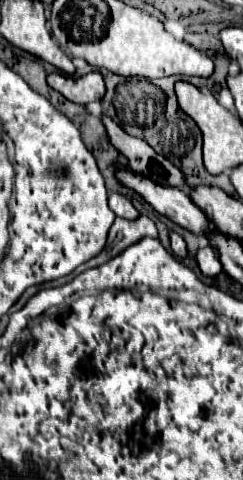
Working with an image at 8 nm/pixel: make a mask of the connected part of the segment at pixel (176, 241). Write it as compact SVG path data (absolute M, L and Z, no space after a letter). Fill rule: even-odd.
M171 232L171 250L173 250L173 254L175 254L179 260L183 260L183 258L187 256L185 242L183 242L183 238L181 238L177 232Z

